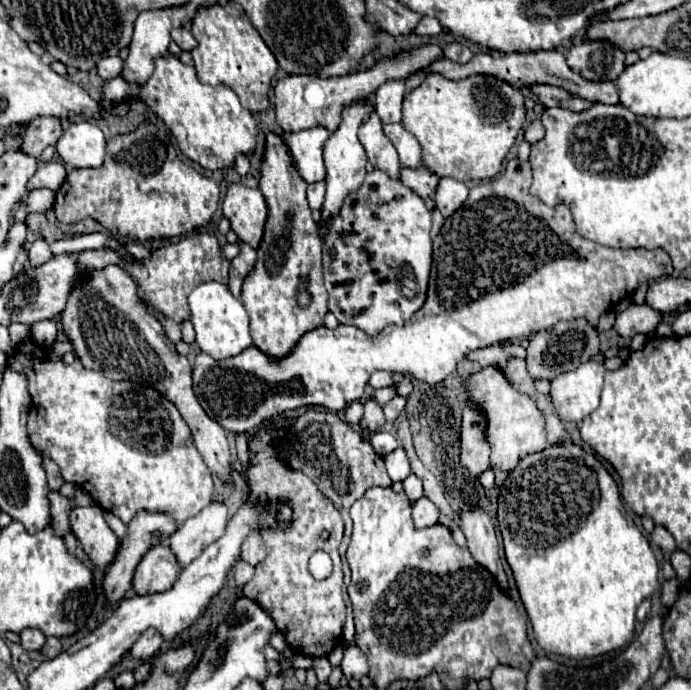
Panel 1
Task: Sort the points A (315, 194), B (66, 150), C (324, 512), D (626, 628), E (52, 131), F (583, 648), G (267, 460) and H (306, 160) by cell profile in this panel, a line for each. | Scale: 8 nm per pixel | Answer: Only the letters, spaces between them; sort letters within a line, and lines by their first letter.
A
B
C G
D F
E
H

